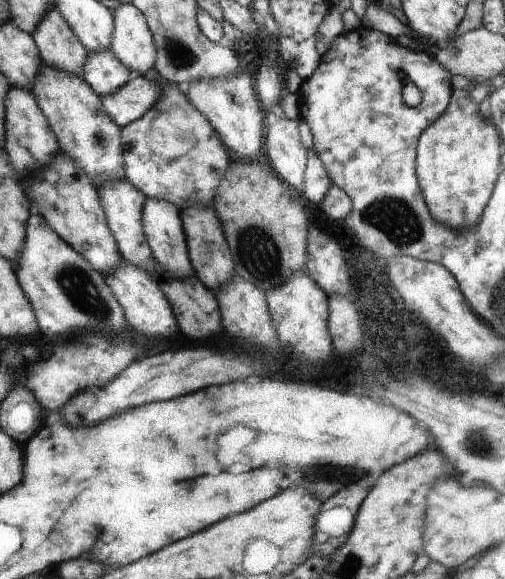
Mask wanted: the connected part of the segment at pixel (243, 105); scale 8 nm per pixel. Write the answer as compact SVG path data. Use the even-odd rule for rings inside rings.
M239 73L231 79L191 81L186 94L190 103L210 118L211 124L218 129L219 136L222 136L227 148L239 156L239 161L259 156L259 150L263 146L263 112L255 98L253 82L249 75Z

